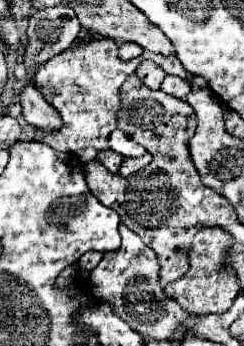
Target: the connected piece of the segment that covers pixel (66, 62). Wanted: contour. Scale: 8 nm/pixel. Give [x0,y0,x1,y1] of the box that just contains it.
[35,39,191,153]

